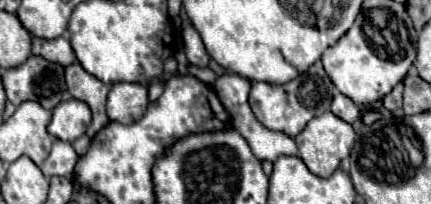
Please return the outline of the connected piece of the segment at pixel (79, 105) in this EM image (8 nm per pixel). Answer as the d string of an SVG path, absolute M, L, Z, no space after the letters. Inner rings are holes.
M70 99L54 109L52 121L48 125L48 133L62 141L74 143L78 137L86 133L90 121L92 121L90 107L86 107L86 103L78 99Z

